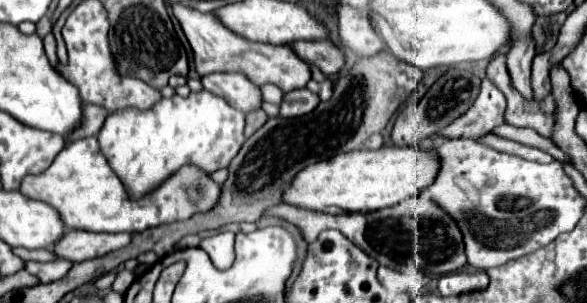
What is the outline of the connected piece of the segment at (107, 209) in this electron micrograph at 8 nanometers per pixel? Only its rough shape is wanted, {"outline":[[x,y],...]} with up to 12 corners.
{"outline":[[98,138],[64,146],[20,192],[72,230],[142,232],[210,212],[194,164],[132,198]]}

